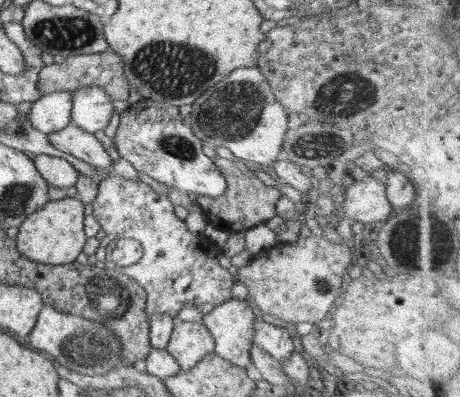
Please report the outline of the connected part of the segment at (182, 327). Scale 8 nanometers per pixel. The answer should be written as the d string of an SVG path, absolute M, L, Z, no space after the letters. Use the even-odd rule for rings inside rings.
M176 321L166 349L178 361L181 370L188 370L214 352L215 340L203 322Z

